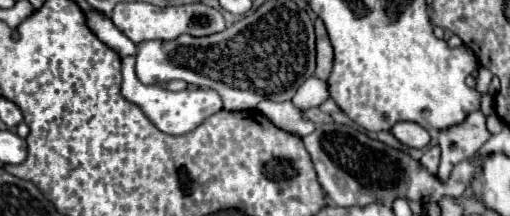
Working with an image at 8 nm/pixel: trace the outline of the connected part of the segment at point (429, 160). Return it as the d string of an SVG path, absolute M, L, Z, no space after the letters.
M438 146L428 148L428 150L424 152L424 156L420 158L420 162L422 162L422 166L424 166L428 172L436 174L436 172L438 172L438 164L440 164L440 150L438 150Z

